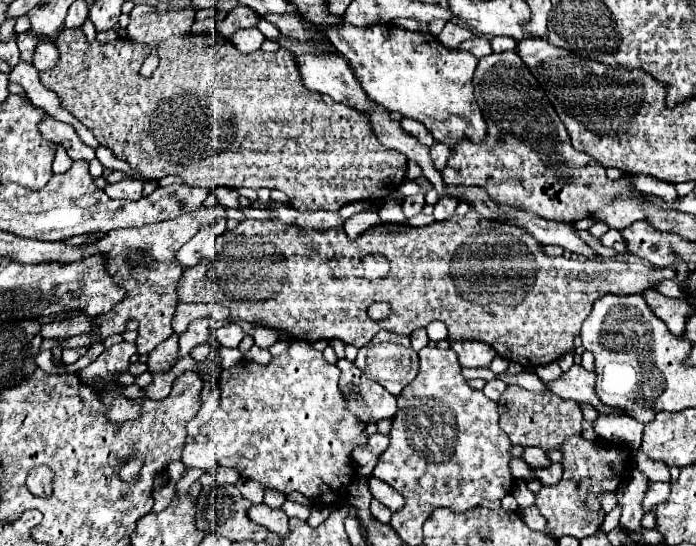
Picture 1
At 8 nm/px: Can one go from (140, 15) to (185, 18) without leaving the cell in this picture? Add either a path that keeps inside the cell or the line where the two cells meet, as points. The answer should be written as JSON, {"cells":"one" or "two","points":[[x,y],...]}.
{"cells":"one","points":[[163,25]]}

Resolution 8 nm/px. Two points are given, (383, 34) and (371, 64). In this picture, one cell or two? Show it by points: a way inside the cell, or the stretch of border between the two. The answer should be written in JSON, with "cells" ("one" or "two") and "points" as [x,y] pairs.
{"cells":"one","points":[[369,49]]}

